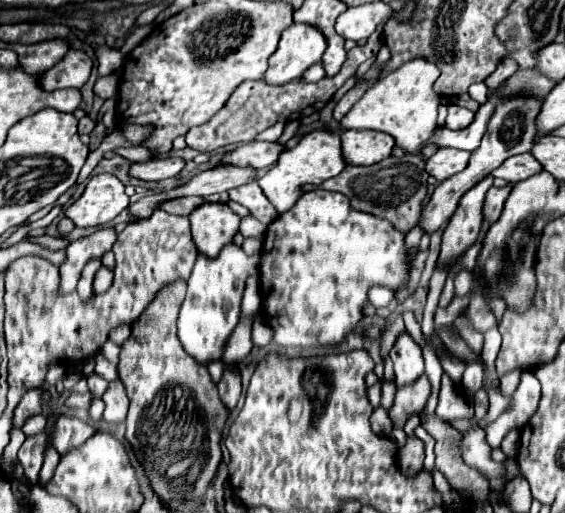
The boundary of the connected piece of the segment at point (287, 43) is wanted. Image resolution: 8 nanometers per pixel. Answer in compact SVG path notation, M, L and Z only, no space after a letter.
M292 22L282 32L278 50L270 56L270 68L266 70L266 82L286 84L300 78L308 66L320 62L326 50L326 38L310 24Z

